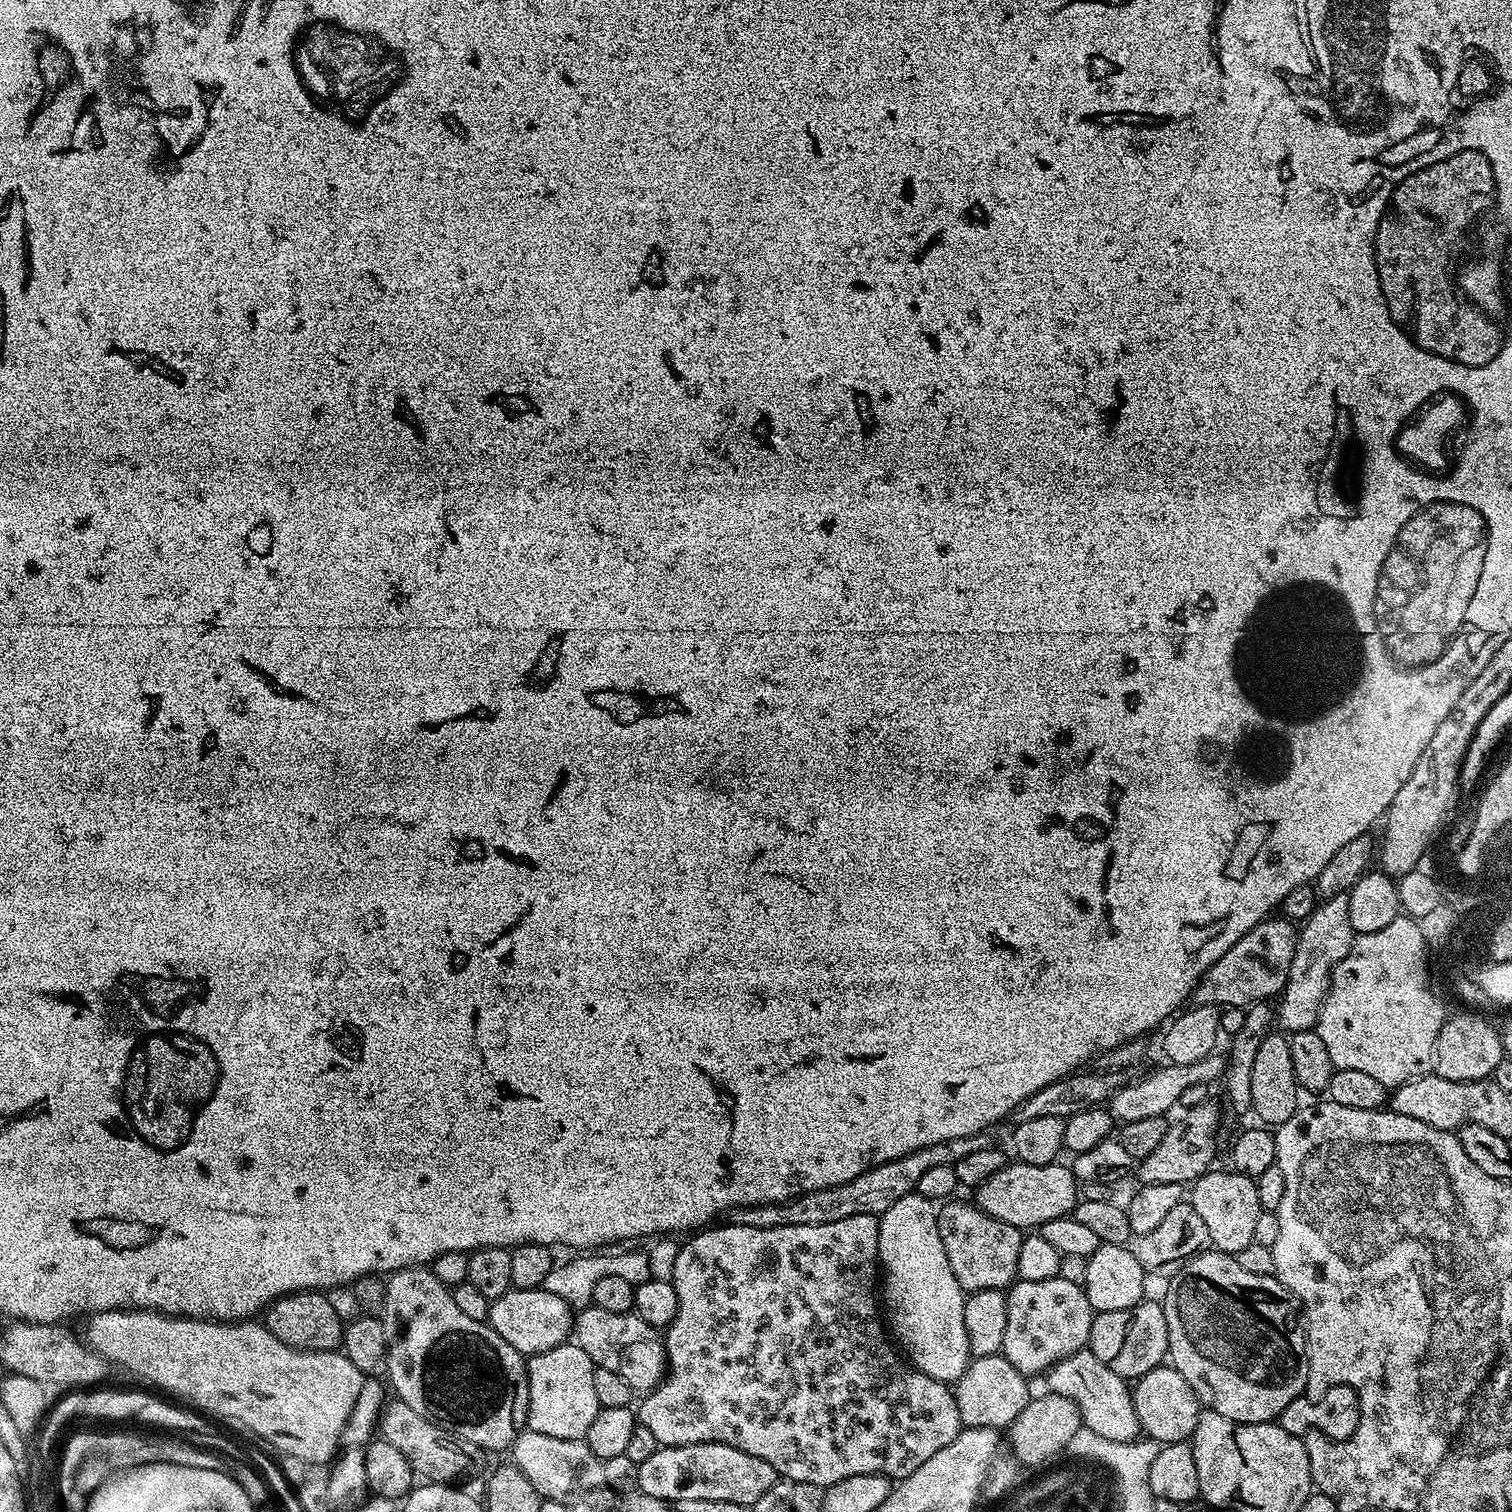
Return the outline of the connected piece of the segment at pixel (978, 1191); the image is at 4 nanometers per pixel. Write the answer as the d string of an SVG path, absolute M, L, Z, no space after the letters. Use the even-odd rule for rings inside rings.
M1008 1162L1002 1170L990 1174L990 1178L976 1185L974 1195L976 1195L974 1197L976 1207L981 1208L986 1214L1021 1230L1036 1230L1041 1224L1050 1222L1050 1218L1062 1218L1071 1213L1078 1199L1078 1181L1067 1163L1057 1162L1046 1166L1030 1166L1019 1162Z

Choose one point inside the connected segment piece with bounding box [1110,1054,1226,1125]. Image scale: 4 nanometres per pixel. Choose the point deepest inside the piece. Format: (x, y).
(1154, 1095)

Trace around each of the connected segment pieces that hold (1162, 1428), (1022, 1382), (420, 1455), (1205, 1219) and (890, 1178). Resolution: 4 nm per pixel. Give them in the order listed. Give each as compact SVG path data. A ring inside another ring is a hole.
M1161 1366L1150 1370L1146 1375L1135 1381L1131 1389L1134 1410L1138 1416L1143 1435L1147 1439L1159 1442L1161 1445L1185 1442L1191 1437L1194 1426L1198 1426L1198 1418L1202 1405L1197 1400L1194 1390L1171 1366Z
M1003 1354L975 1357L962 1374L962 1378L954 1384L961 1425L965 1428L1007 1429L1028 1404L1028 1384L1029 1377L1014 1370L1014 1366L1010 1366Z
M395 1398L385 1403L378 1421L378 1432L383 1440L390 1442L390 1446L394 1446L405 1456L406 1462L410 1462L413 1473L424 1482L451 1485L464 1482L460 1480L474 1475L486 1459L483 1448L474 1446L474 1442L453 1432L447 1432L442 1426L422 1418L422 1414L410 1410L406 1402Z
M1209 1170L1191 1185L1190 1203L1210 1233L1211 1247L1215 1251L1234 1254L1253 1244L1254 1225L1257 1224L1258 1214L1262 1210L1253 1177L1231 1170L1225 1172Z
M987 1135L967 1136L966 1138L950 1138L946 1142L934 1142L934 1146L922 1146L922 1150L914 1150L914 1154L906 1154L902 1158L894 1158L885 1164L874 1166L858 1178L850 1182L842 1182L838 1186L830 1186L822 1190L807 1192L795 1196L783 1204L751 1204L745 1208L729 1208L726 1213L727 1223L738 1226L754 1226L755 1228L781 1228L783 1224L790 1226L826 1226L826 1222L842 1222L842 1218L854 1218L854 1214L870 1214L880 1217L898 1198L906 1198L906 1194L916 1191L918 1178L929 1172L934 1166L955 1165L966 1154L974 1154L974 1150L989 1147Z

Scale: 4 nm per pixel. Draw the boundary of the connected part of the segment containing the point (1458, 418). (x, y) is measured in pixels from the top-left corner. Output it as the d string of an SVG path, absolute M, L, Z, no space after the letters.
M1428 392L1424 402L1416 404L1396 428L1399 432L1392 432L1392 456L1408 472L1416 472L1420 480L1436 480L1440 484L1440 480L1456 476L1456 468L1464 464L1464 452L1476 440L1476 408L1472 408L1472 400L1464 392Z

